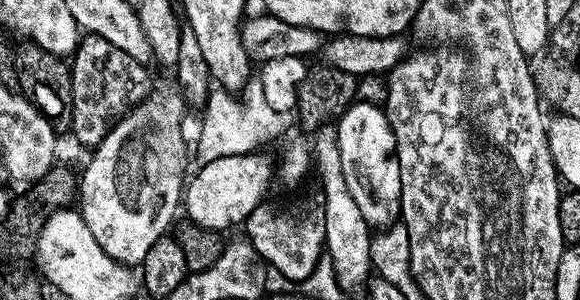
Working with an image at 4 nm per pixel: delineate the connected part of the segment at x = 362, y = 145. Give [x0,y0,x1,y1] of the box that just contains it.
[335,101,401,229]

